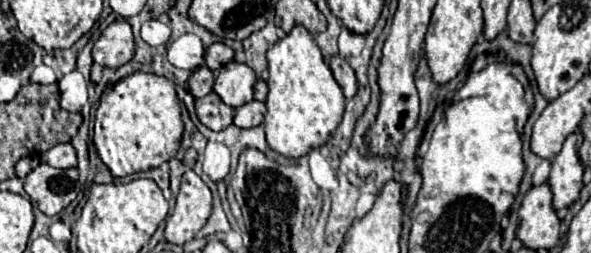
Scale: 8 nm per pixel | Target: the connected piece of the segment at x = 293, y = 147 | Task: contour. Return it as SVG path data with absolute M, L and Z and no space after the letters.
M296 24L282 40L268 48L268 72L268 112L264 116L266 140L278 154L300 158L310 148L322 146L340 124L344 94L324 62L314 36L302 24Z

